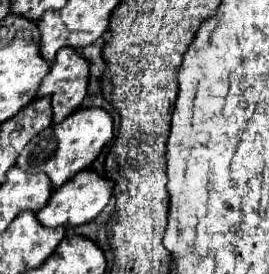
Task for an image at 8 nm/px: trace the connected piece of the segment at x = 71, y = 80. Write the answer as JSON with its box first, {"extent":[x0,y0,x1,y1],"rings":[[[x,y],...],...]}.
{"extent":[36,48,88,122],"rings":[[[64,48],[56,54],[50,72],[40,84],[40,94],[36,98],[50,96],[54,122],[62,122],[70,116],[84,100],[88,86],[88,60],[84,60],[76,50]]]}

